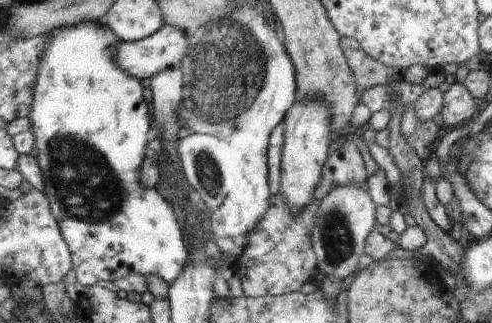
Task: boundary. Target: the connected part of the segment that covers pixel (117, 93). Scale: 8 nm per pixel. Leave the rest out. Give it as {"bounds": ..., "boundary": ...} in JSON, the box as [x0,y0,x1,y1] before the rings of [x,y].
{"bounds":[31,21,188,287],"boundary":[[[85,21],[71,27],[61,27],[53,33],[53,41],[48,50],[45,51],[44,62],[41,63],[40,78],[37,79],[36,102],[31,119],[33,120],[33,130],[37,138],[38,158],[46,179],[45,192],[52,200],[53,213],[60,220],[65,239],[68,239],[72,248],[74,271],[78,276],[78,283],[85,287],[91,287],[94,284],[107,285],[115,279],[125,279],[126,275],[146,276],[154,273],[157,277],[164,279],[168,286],[171,286],[184,273],[185,266],[188,263],[188,251],[183,244],[180,229],[182,222],[177,219],[177,215],[175,215],[175,211],[173,211],[169,202],[161,197],[161,193],[157,191],[156,187],[149,189],[149,187],[145,187],[143,183],[140,183],[141,167],[139,165],[144,165],[147,133],[151,129],[149,107],[143,101],[143,87],[139,83],[139,78],[128,72],[118,60],[118,50],[120,48],[117,45],[121,43],[121,39],[112,31],[111,27],[107,27],[102,21]]]}

